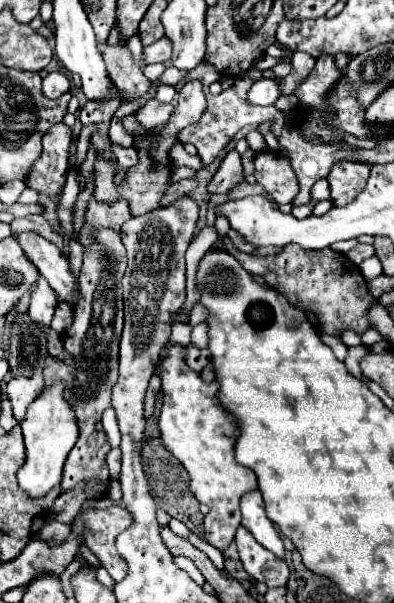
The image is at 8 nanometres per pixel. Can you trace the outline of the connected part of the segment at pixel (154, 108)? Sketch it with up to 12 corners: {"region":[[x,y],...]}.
{"region":[[148,101],[136,119],[146,129],[164,125],[174,105]]}

